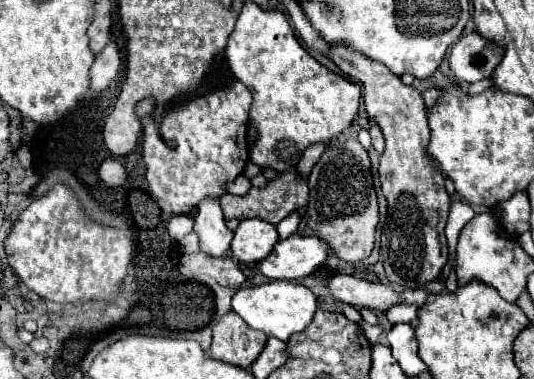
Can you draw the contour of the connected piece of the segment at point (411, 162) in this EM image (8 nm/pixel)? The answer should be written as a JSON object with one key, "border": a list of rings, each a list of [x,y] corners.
{"border":[[[342,45],[330,47],[330,59],[344,73],[362,83],[366,111],[384,133],[386,149],[380,155],[378,175],[382,193],[388,201],[388,217],[382,225],[380,253],[388,279],[400,287],[416,289],[418,285],[436,279],[448,261],[444,225],[450,209],[450,195],[446,193],[440,165],[426,151],[430,145],[428,109],[422,93],[404,85],[386,65],[366,59]]]}

